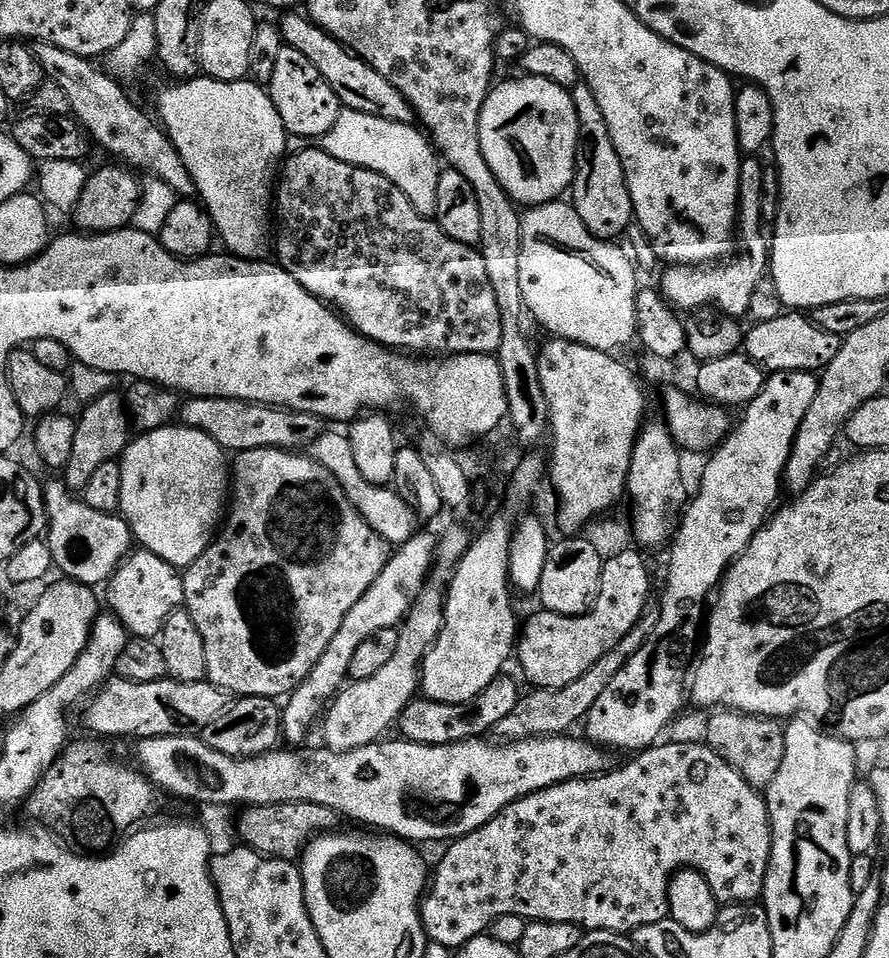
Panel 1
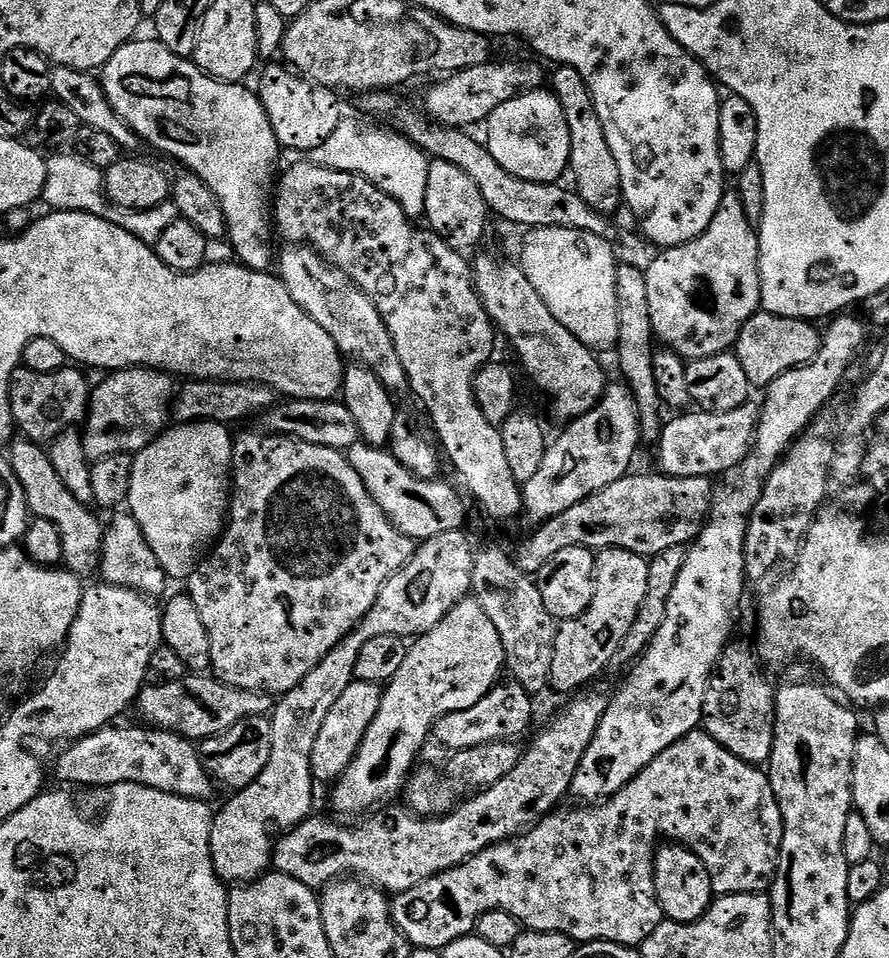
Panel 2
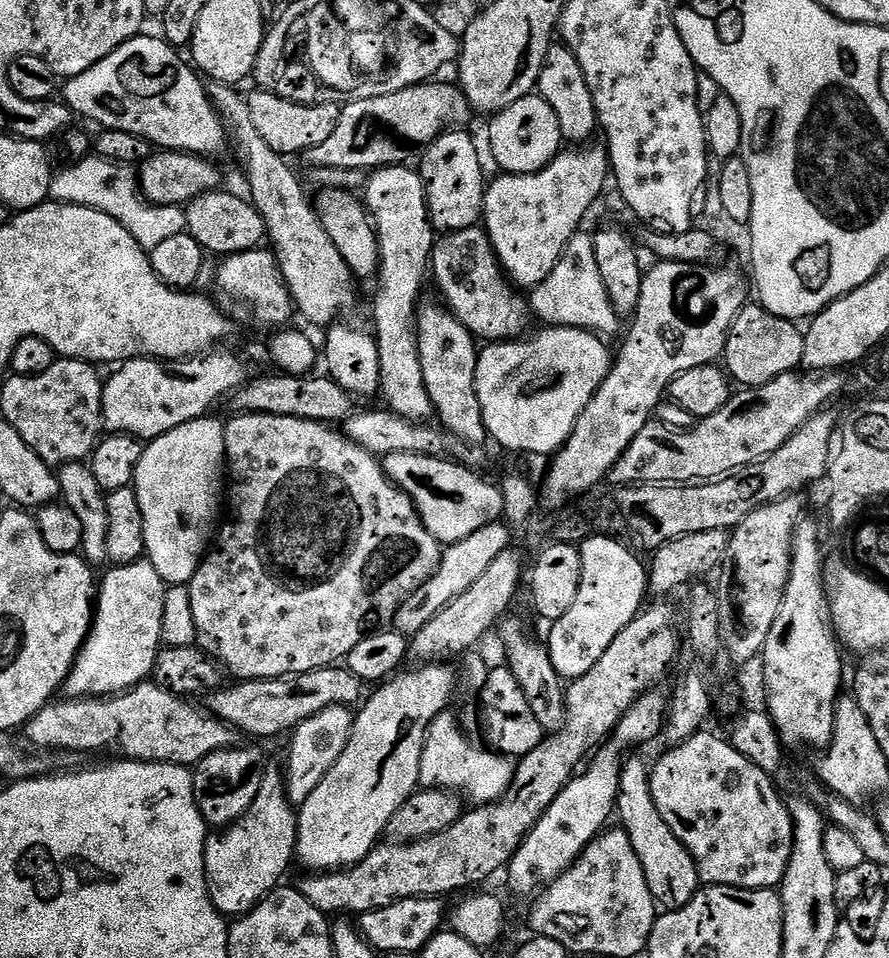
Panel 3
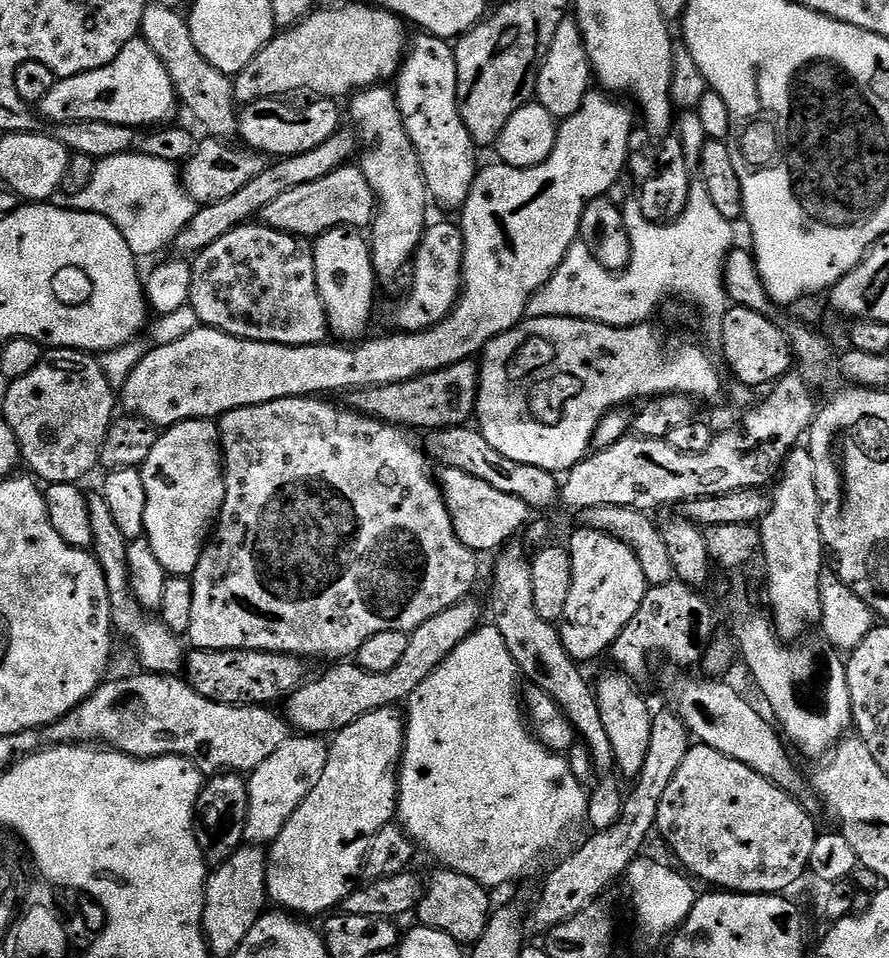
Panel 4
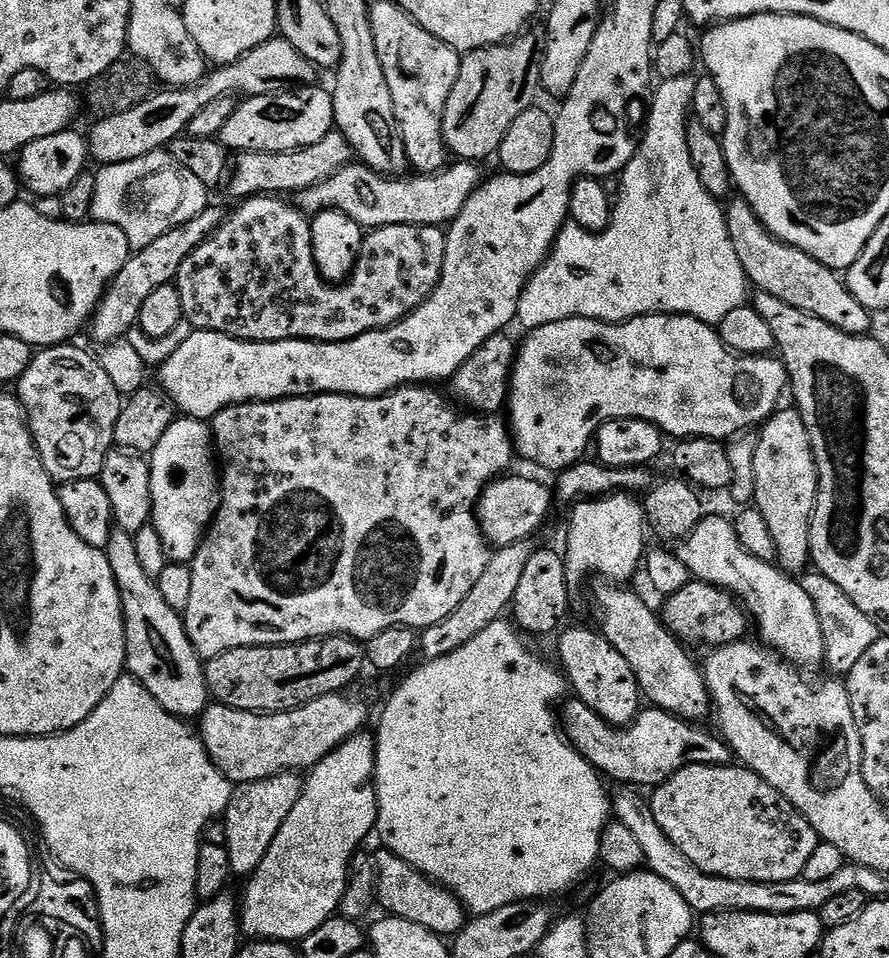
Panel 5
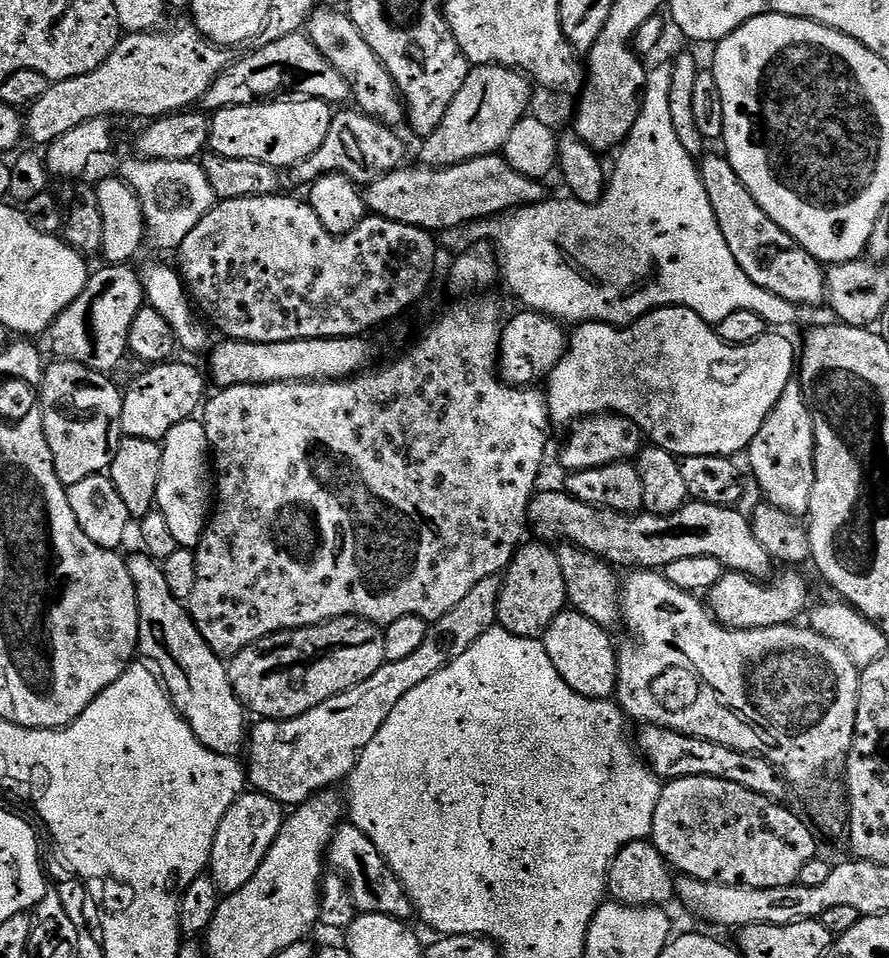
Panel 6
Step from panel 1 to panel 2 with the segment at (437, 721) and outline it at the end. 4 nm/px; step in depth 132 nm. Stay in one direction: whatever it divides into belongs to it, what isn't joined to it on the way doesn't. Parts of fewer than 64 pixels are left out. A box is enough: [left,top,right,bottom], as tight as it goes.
[434,679,533,752]

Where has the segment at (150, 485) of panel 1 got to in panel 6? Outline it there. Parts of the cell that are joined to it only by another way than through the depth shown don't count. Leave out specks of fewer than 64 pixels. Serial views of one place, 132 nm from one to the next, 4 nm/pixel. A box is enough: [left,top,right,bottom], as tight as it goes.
[156,418,214,550]

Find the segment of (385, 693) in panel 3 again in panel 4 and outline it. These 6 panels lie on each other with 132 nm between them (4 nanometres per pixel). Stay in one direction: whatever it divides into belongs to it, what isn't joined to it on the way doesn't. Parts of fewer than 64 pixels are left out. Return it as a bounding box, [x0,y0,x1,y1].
[267,707,406,918]

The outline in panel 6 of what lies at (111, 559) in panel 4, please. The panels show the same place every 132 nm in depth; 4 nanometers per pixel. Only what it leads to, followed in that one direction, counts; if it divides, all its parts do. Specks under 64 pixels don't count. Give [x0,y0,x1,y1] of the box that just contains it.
[126,550,250,757]

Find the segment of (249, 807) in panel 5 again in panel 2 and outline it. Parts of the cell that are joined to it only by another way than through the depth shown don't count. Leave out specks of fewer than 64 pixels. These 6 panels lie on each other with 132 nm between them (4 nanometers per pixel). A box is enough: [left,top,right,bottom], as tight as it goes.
[312,680,381,781]

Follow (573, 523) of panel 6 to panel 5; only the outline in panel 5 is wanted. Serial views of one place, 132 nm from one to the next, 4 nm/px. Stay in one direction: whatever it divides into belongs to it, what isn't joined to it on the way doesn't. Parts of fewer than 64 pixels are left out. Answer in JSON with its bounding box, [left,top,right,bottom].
[478,475,827,670]

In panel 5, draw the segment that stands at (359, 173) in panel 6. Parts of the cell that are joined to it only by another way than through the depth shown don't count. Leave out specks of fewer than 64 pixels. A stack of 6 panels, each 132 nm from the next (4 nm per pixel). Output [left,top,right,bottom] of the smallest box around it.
[230,131,354,198]

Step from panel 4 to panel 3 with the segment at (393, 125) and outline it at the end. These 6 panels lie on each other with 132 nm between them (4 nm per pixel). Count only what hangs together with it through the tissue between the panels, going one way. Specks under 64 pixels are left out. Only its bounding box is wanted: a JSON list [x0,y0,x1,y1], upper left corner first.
[362,166,438,424]

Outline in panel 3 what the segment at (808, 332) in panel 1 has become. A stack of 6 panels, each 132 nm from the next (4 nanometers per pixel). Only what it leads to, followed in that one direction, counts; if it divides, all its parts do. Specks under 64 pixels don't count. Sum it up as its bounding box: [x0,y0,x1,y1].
[722,306,805,388]

